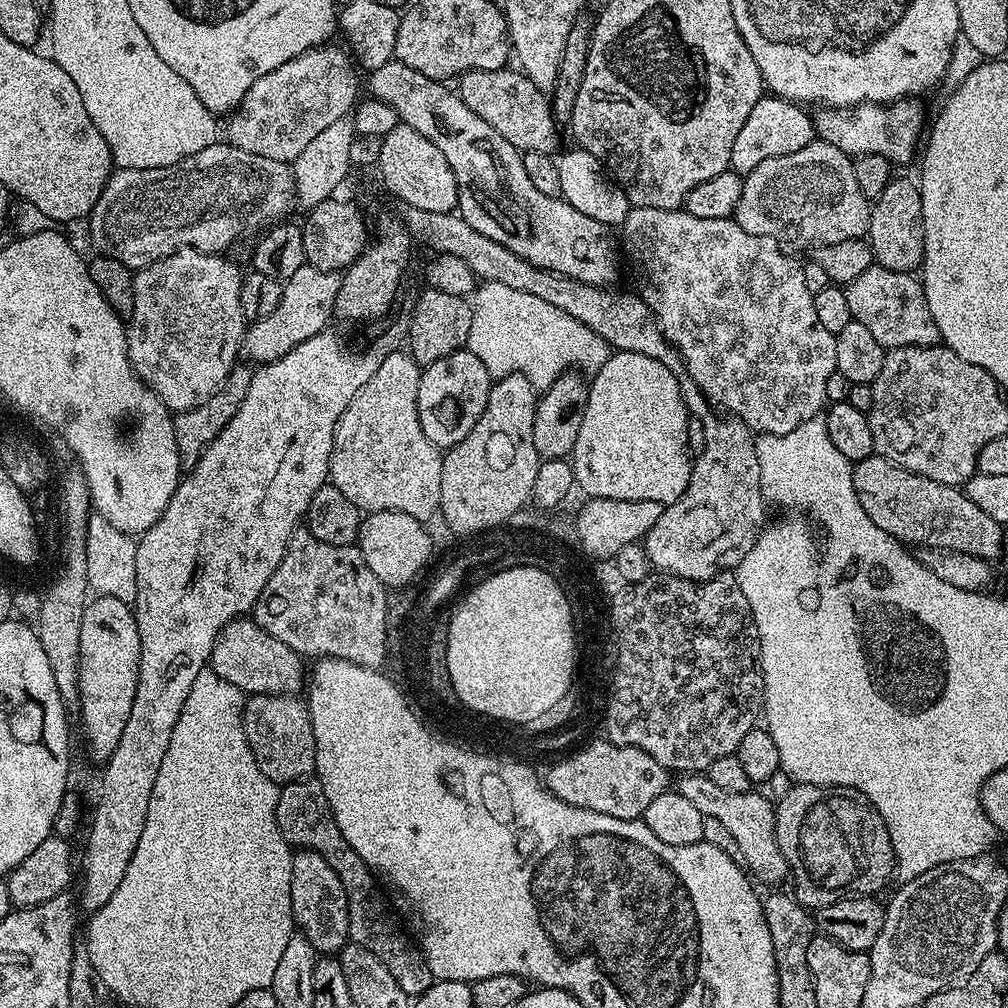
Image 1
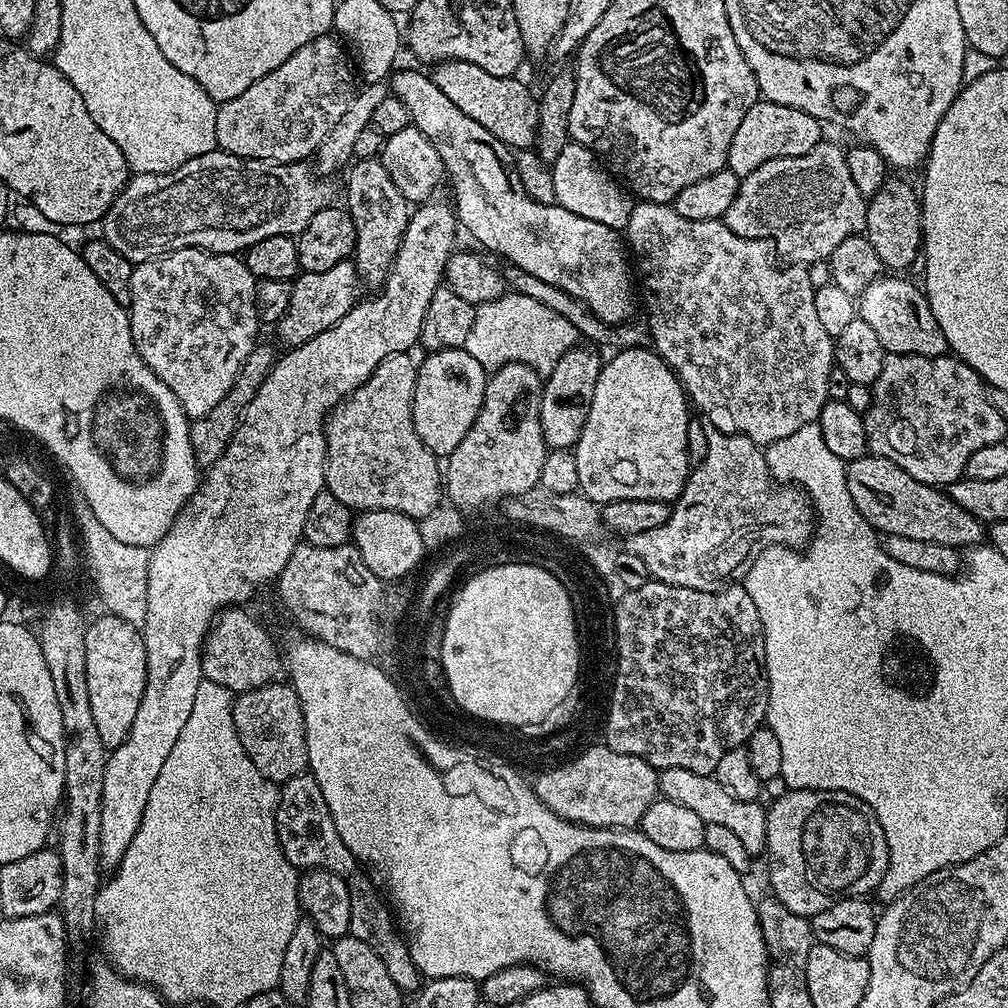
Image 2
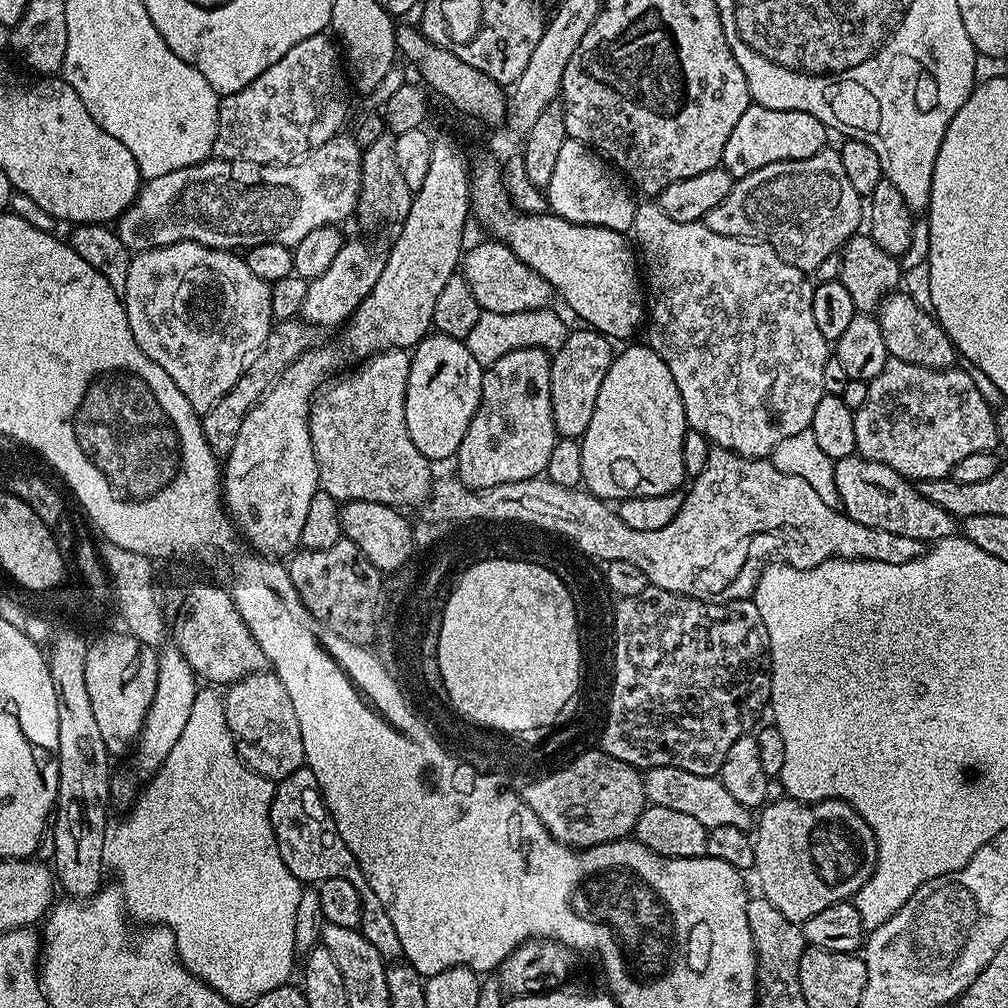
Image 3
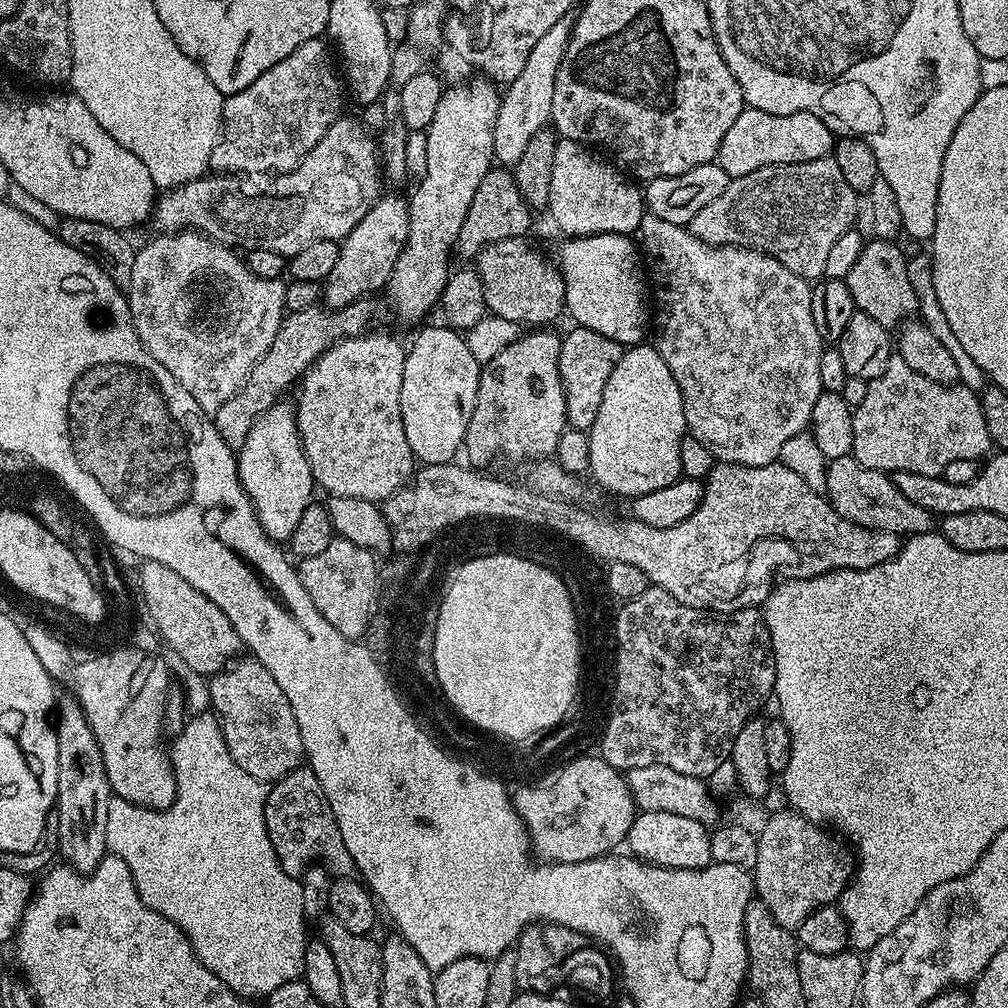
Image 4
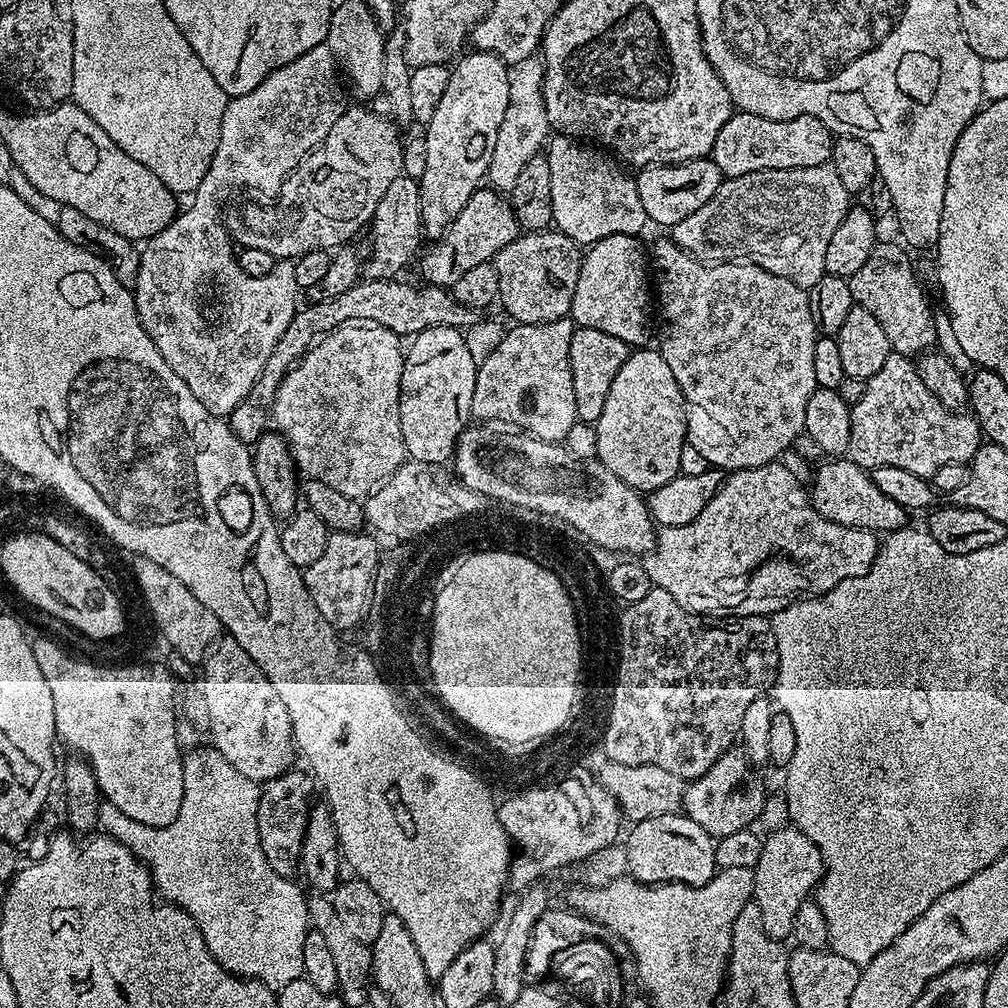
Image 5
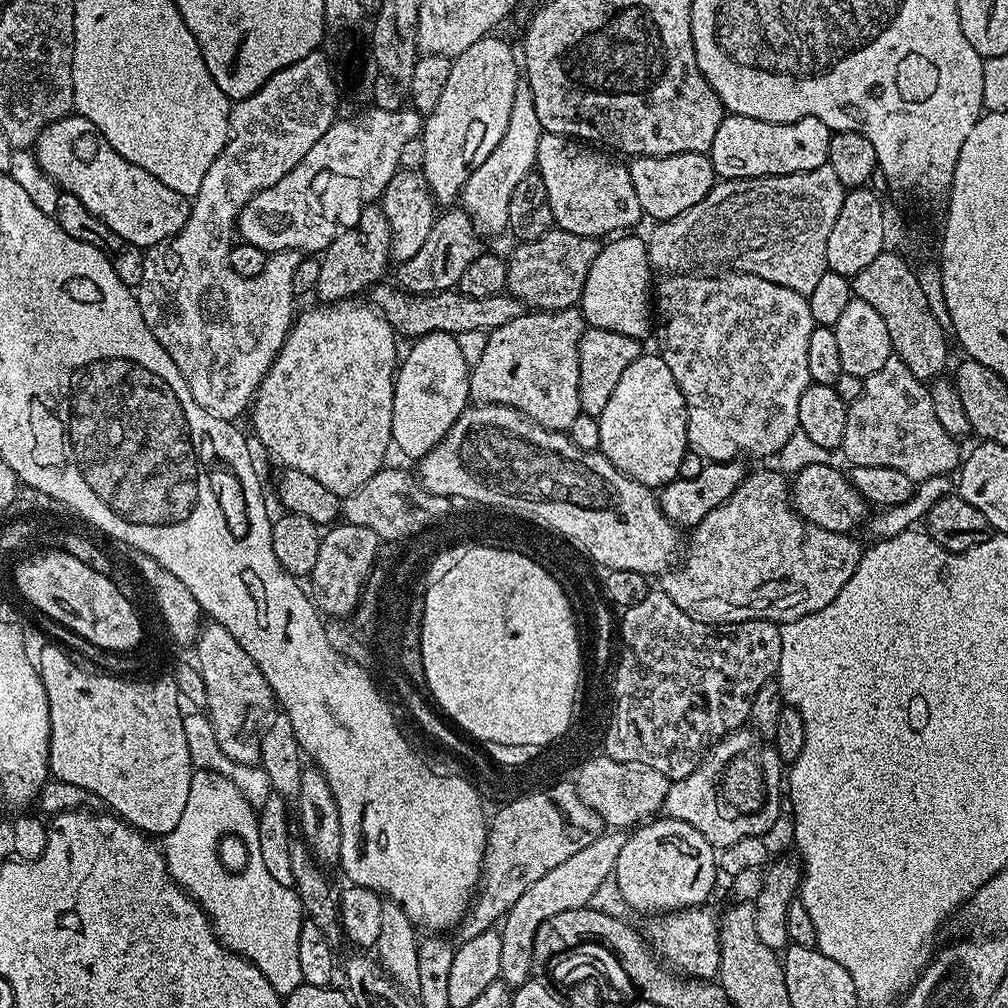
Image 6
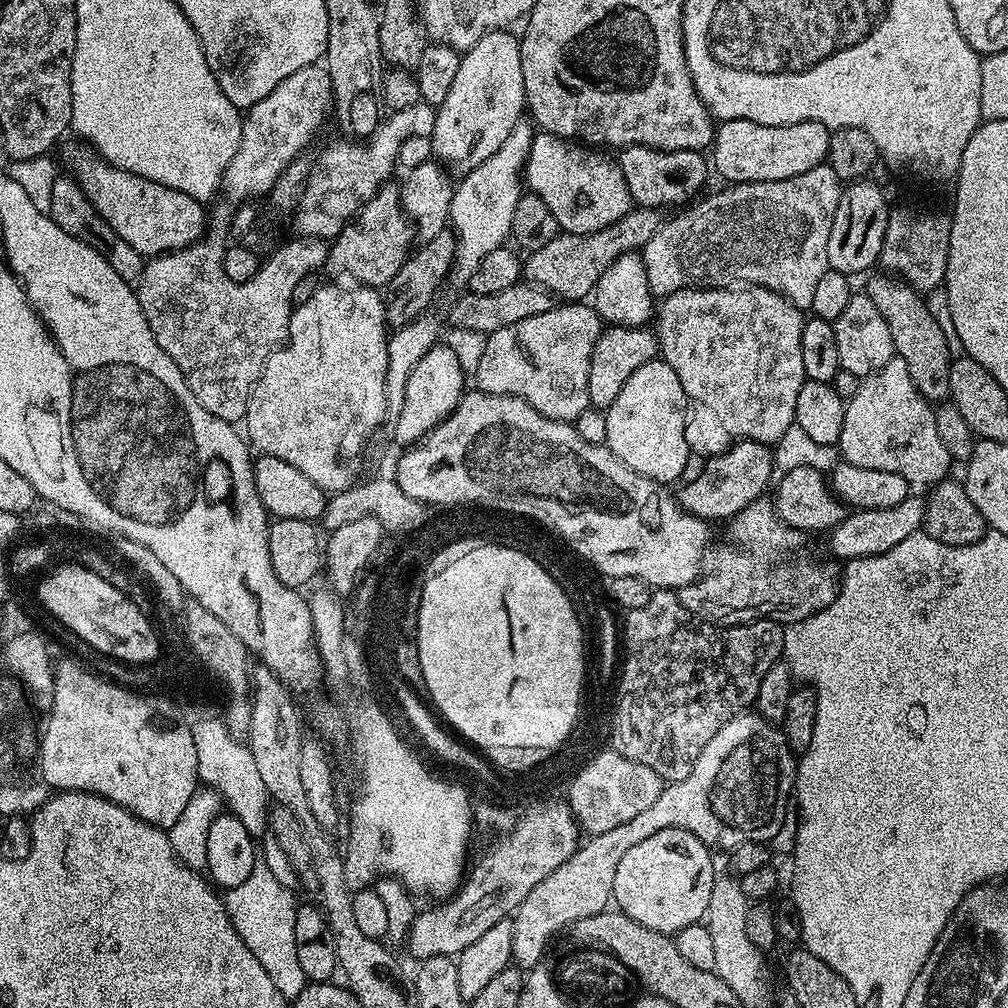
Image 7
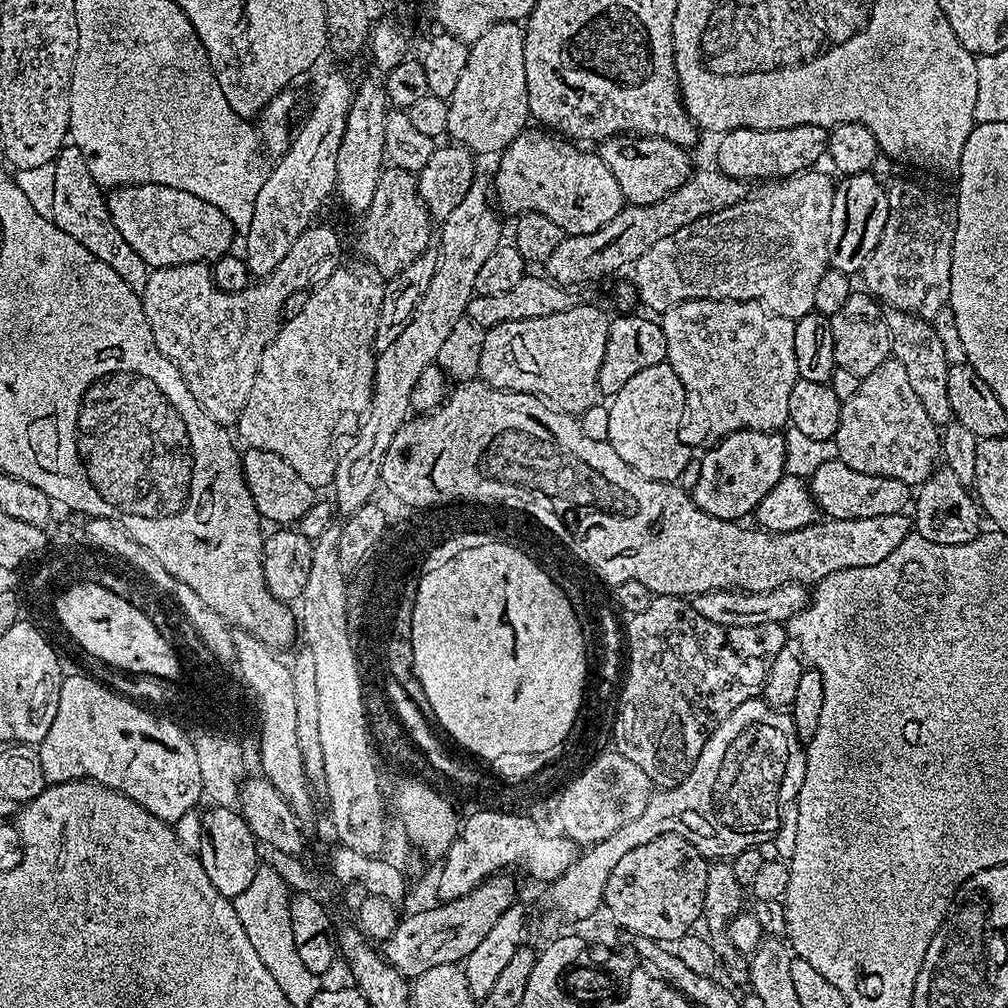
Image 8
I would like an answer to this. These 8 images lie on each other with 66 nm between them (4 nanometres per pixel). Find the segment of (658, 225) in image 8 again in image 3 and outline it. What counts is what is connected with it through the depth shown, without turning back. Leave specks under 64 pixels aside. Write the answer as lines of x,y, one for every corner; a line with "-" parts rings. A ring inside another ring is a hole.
484,238
481,244
476,244
463,253
458,265
466,286
470,286
470,294
478,302
481,312
494,314
518,314
519,312
533,312
539,308
549,307
554,300
554,290
510,246
500,243
495,238

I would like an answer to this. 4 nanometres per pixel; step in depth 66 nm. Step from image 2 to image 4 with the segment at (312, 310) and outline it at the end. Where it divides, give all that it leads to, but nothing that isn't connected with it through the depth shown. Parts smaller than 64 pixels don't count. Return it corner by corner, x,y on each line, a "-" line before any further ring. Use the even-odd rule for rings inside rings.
381,195
372,209
350,230
350,234
339,241
340,253
338,262
334,262
334,270
330,270
328,279
322,284
322,300
327,307
335,310
342,306
350,306
350,302
363,300
376,294
376,291
387,289
390,274
394,274
394,266
404,249
408,237
410,222
408,221
408,200
400,196

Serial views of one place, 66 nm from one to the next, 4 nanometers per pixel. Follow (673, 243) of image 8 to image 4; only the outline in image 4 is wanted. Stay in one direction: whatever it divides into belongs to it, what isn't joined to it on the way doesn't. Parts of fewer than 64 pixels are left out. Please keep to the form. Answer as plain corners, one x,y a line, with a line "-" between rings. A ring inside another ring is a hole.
823,156
814,162
779,164
729,179
726,190
714,202
694,214
690,231
713,246
732,244
755,248
773,256
786,270
816,282
826,270
826,258
834,242
856,223
858,193
842,178
838,162

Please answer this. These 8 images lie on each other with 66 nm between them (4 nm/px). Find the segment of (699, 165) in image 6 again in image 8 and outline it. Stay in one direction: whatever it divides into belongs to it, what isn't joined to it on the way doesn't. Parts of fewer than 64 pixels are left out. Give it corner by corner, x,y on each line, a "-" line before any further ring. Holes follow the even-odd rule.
609,136
599,145
598,154
602,162
610,166
610,174
614,174
628,204
658,202
674,194
674,190
685,184
694,171
689,153
674,142
666,142
663,136

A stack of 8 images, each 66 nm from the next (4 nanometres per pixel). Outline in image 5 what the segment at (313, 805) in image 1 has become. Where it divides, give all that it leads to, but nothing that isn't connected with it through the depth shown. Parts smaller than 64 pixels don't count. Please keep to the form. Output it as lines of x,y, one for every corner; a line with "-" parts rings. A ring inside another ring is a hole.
289,769
278,778
267,781
260,791
258,806
258,838
270,862
270,868
280,877
291,879
298,870
299,855
312,807
312,790
316,783
311,773
-
295,872
295,873
294,873

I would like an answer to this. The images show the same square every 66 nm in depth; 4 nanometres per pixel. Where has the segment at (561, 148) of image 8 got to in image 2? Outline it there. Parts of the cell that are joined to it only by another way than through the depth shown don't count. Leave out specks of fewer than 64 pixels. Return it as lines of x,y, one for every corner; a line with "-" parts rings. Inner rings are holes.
569,142
562,154
558,154
558,158
551,161
550,167
557,204
570,210
570,214
591,218
593,222
602,222
602,226
617,230
627,229
632,213
629,193
617,183
613,173
601,163
595,152
581,144

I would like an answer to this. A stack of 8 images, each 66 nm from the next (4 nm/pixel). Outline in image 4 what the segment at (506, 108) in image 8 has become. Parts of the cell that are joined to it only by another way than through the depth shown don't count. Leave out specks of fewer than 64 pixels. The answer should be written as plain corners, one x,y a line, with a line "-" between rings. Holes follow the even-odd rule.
479,79
445,87
434,122
426,129
426,174
419,177
420,185
408,200
410,230
386,289
397,318
408,324
439,305
450,275
448,259
454,256
474,192
494,164
492,127
500,109
501,93
493,81

